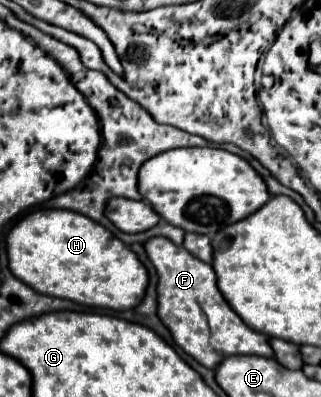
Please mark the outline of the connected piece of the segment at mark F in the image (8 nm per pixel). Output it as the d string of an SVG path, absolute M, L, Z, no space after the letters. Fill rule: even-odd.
M166 237L150 239L144 249L158 273L158 317L170 329L174 343L188 355L208 369L216 369L232 355L274 357L270 337L250 329L222 297L212 265L196 259L184 247L174 245Z

